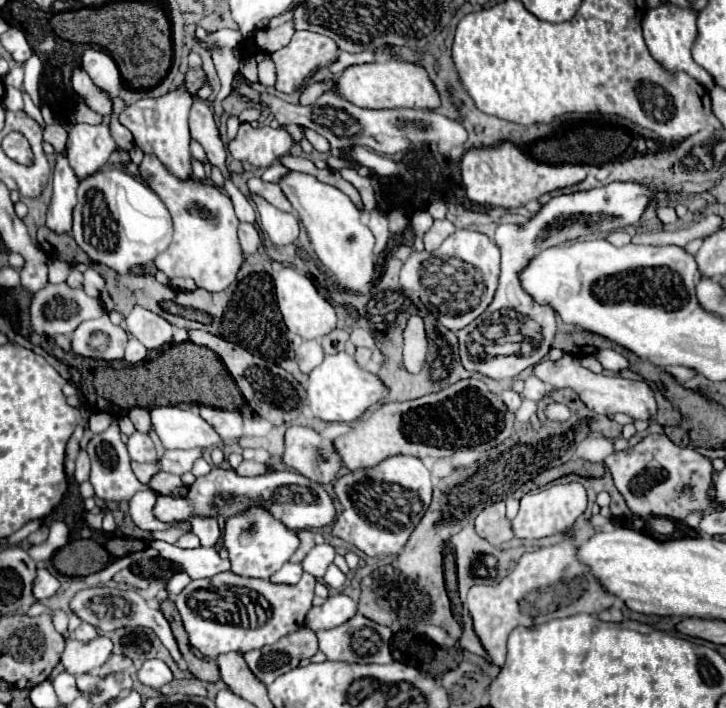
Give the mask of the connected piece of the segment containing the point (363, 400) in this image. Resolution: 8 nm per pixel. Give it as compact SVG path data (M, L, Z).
M327 335L321 339L325 360L309 374L309 386L307 386L309 406L311 406L313 414L321 420L327 420L327 422L335 422L335 420L353 422L369 406L373 406L373 404L381 402L383 398L387 398L389 388L375 374L363 370L355 362L355 352L349 354L345 350L329 350L329 342L325 342L329 338Z

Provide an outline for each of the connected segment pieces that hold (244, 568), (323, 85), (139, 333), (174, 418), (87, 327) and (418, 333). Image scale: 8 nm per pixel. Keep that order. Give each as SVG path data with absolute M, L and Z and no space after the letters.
M249 506L247 510L229 516L225 520L225 534L223 546L229 552L231 572L249 578L271 578L299 548L299 536L295 530L287 528L281 520L277 520L267 508L263 506Z
M325 80L325 82L319 82L319 84L313 84L313 86L305 88L305 90L301 92L299 104L301 104L301 106L311 106L311 104L313 104L321 94L325 94L325 92L335 94L335 80Z
M135 306L125 318L125 328L131 336L143 342L147 348L161 348L171 342L173 324L169 324L163 316Z
M153 408L151 424L165 448L213 448L221 444L221 436L207 424L195 408Z
M107 314L95 320L83 322L73 332L73 352L87 358L101 360L123 360L127 346L127 332L121 326L115 326Z
M419 314L409 316L405 330L403 330L403 364L405 370L417 374L427 358L429 340L425 332L425 320Z

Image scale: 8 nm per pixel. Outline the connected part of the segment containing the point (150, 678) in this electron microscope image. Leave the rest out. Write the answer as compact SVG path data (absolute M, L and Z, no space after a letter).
M145 660L137 676L149 688L161 688L173 680L173 674L163 660Z

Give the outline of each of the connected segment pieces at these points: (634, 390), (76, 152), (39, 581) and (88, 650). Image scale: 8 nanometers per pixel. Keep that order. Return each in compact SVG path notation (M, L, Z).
M563 354L559 360L541 360L539 364L535 364L533 374L543 380L549 386L555 388L571 388L573 392L577 392L577 396L581 398L581 402L597 412L597 414L605 414L605 416L613 416L617 412L623 412L635 420L649 420L649 418L657 418L657 402L655 402L655 394L651 390L651 386L645 380L629 380L623 376L611 376L611 374L595 374L591 370L587 370L585 366L581 366L579 358L573 354Z
M107 122L97 126L75 124L71 128L69 140L71 140L71 146L67 146L69 160L77 178L85 178L97 172L107 162L107 158L119 148L109 132Z
M39 568L37 578L33 580L33 596L35 596L35 600L41 602L41 600L53 596L57 590L59 590L59 580L47 568Z
M99 636L91 642L79 642L75 638L69 638L61 662L69 674L77 676L103 666L111 656L111 650L113 644L107 636Z

